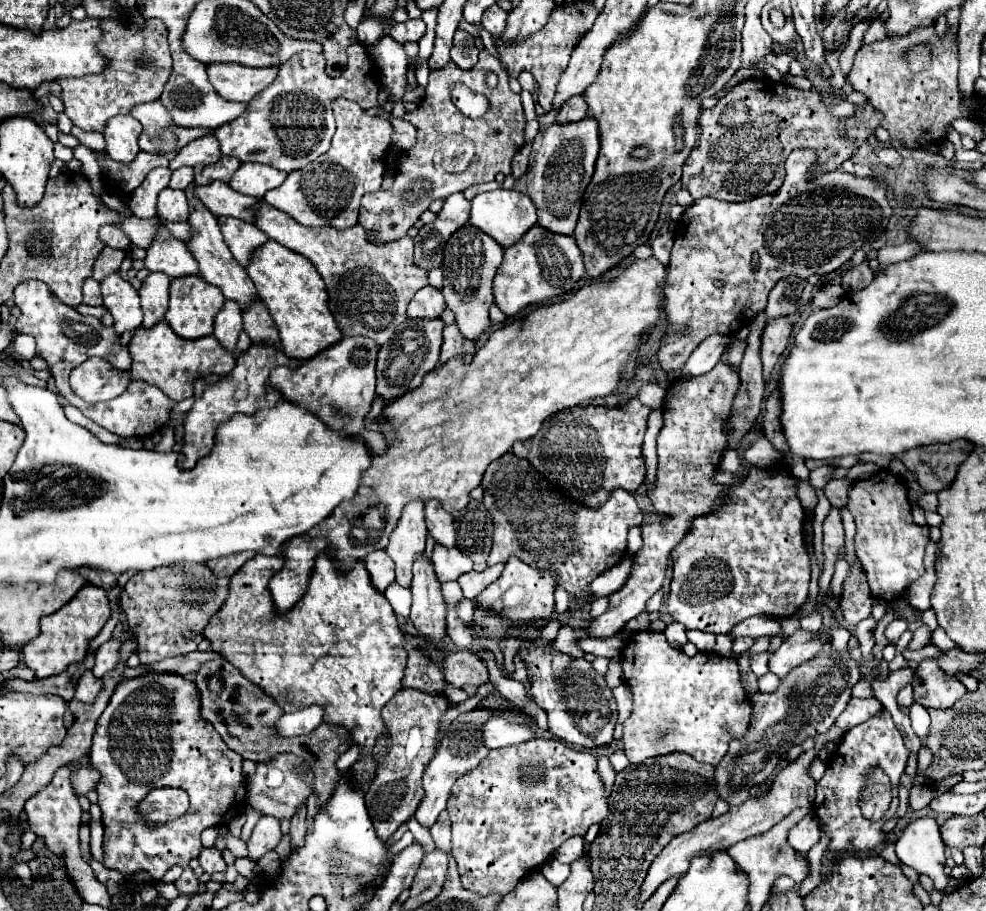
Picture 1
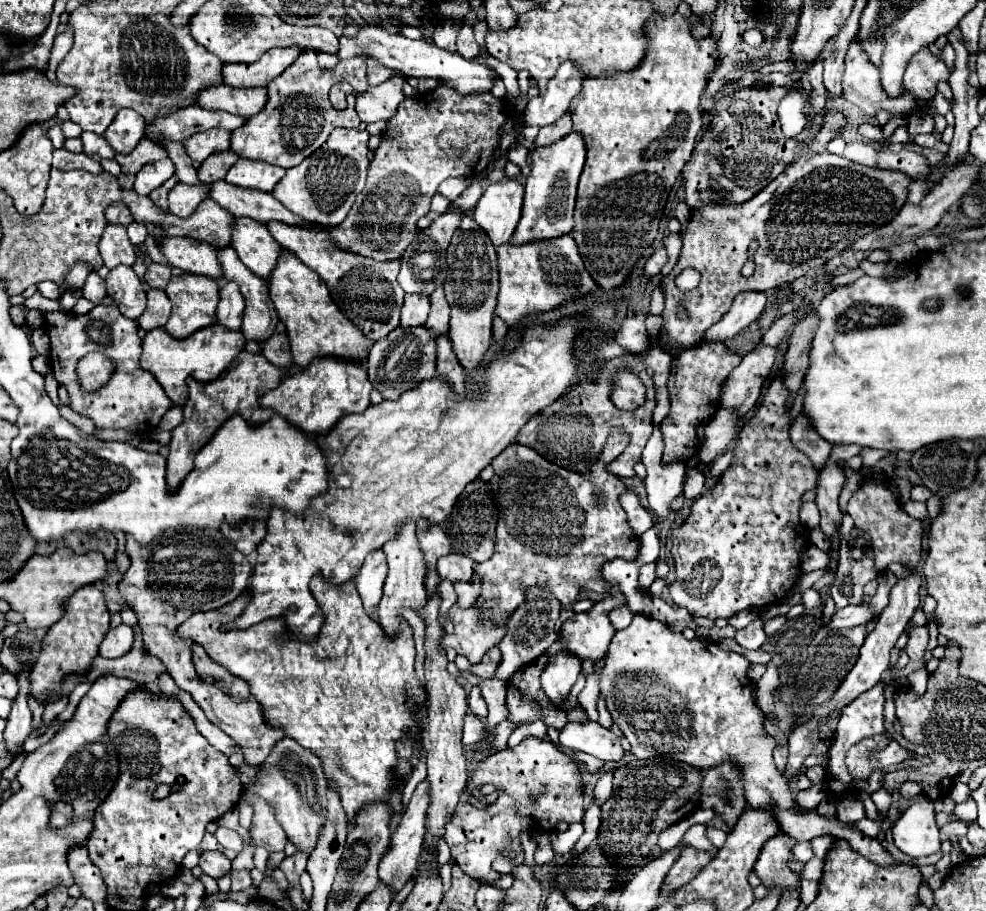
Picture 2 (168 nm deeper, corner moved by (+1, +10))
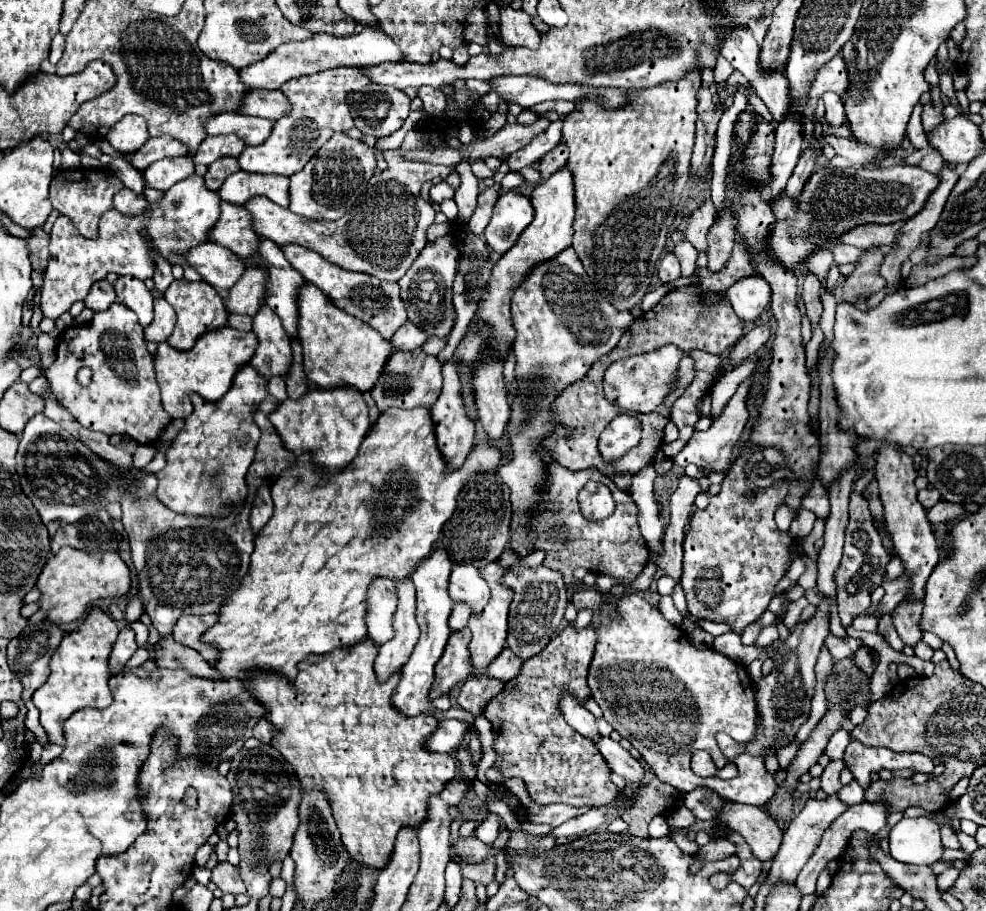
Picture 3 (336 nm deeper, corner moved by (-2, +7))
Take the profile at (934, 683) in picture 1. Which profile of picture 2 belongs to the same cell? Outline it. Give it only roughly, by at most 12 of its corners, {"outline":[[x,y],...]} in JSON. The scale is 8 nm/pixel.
{"outline":[[914,626],[908,632],[906,652],[910,662],[901,674],[892,670],[892,678],[907,677],[926,668],[928,628]]}

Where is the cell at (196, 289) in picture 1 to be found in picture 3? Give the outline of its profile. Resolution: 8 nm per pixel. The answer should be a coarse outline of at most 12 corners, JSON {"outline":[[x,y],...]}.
{"outline":[[173,281],[165,291],[177,313],[167,343],[179,351],[225,327],[227,311],[205,281]]}

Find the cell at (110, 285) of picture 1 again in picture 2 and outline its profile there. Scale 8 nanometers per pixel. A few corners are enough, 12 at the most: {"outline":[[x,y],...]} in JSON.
{"outline":[[116,266],[106,276],[108,296],[136,320],[146,292],[132,268]]}

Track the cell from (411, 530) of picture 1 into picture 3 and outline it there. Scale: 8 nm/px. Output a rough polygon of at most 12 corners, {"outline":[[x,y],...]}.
{"outline":[[413,581],[397,583],[395,637],[379,647],[377,681],[403,669],[419,639]]}

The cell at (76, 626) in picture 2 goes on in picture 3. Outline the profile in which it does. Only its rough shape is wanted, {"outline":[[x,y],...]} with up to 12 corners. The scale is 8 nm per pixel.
{"outline":[[105,611],[53,653],[33,693],[51,743],[83,707],[109,707],[111,649],[119,635]]}

